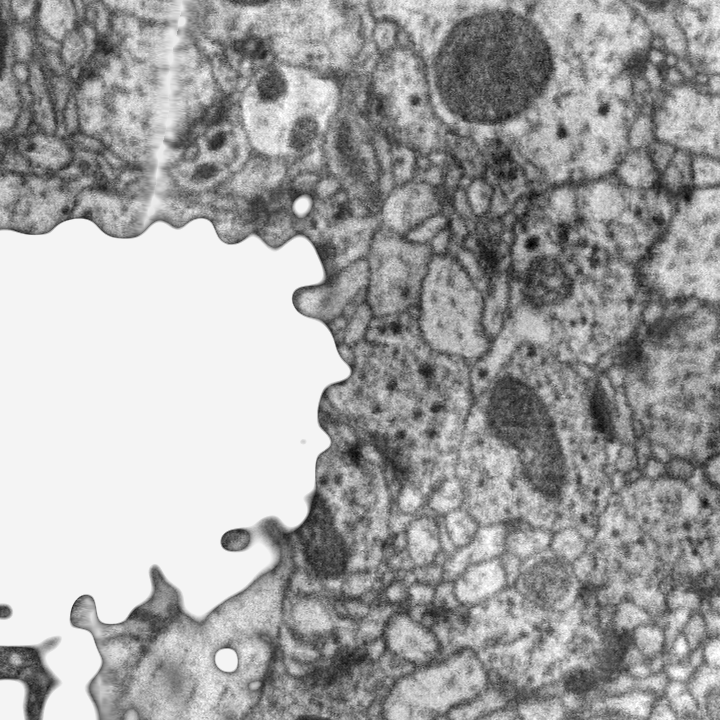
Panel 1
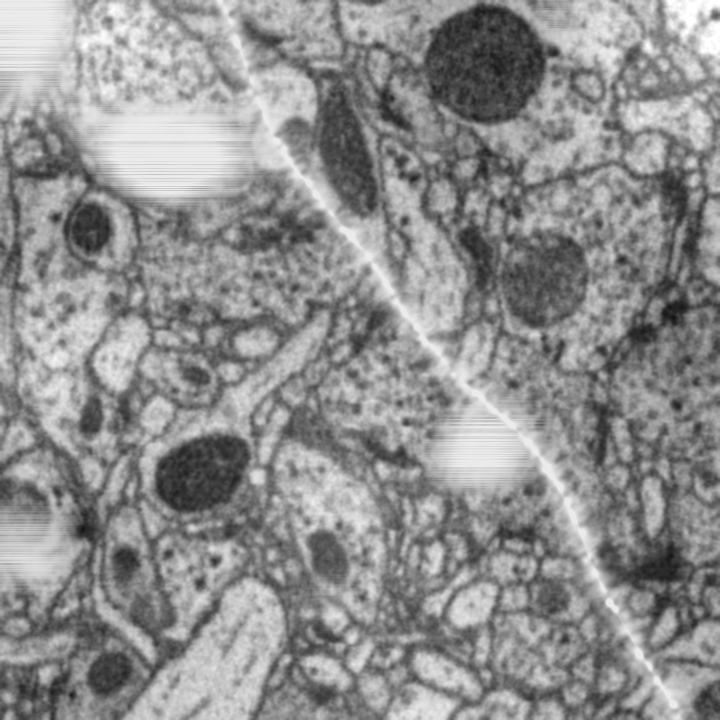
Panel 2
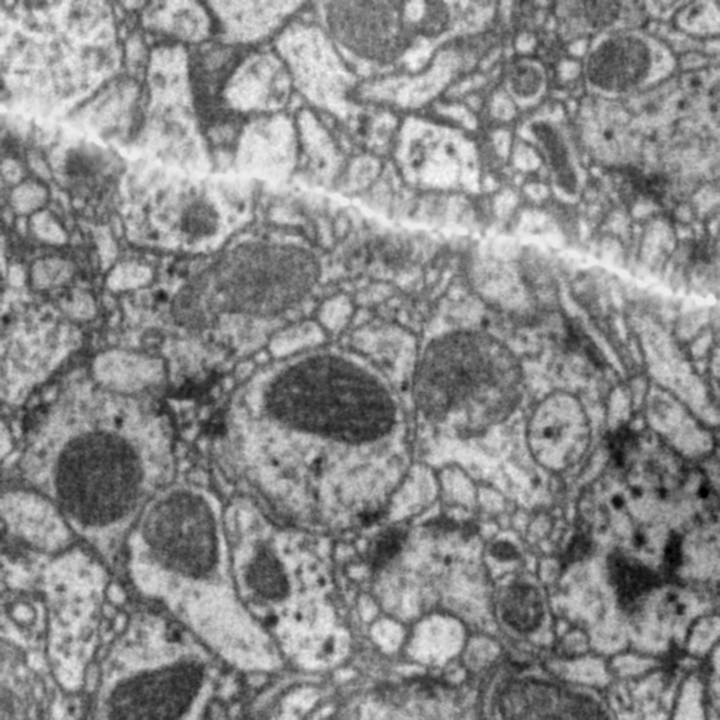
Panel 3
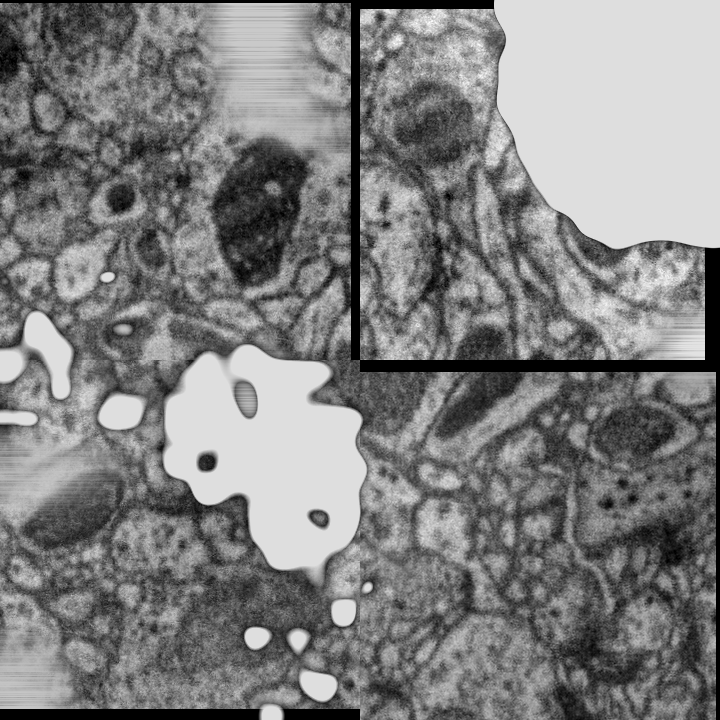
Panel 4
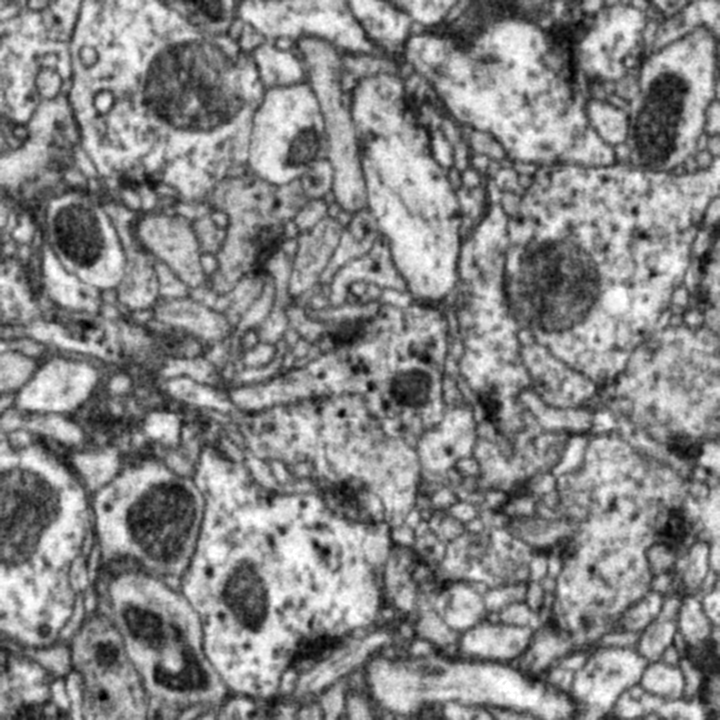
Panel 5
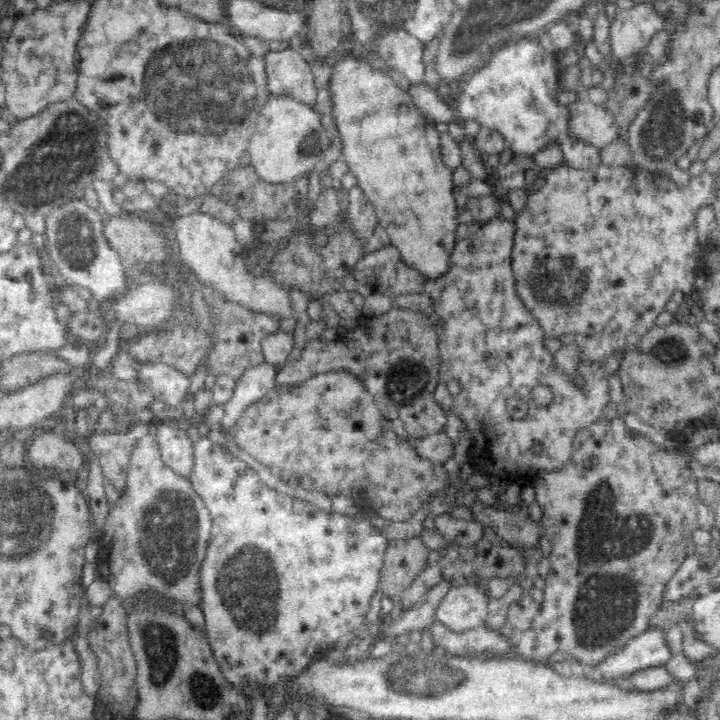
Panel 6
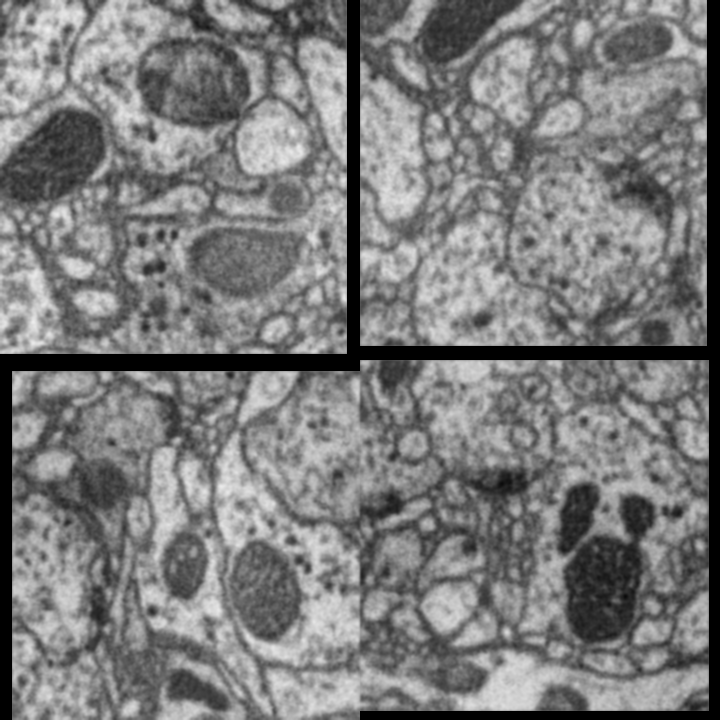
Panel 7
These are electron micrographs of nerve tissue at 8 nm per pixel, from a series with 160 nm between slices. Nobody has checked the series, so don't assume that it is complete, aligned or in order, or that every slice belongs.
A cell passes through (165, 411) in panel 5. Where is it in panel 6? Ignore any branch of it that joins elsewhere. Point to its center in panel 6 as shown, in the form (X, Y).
(177, 449)

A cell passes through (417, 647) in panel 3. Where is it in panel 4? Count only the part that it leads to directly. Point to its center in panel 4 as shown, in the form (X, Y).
(79, 267)

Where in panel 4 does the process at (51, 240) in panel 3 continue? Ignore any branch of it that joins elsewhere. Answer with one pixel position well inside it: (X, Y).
(24, 572)

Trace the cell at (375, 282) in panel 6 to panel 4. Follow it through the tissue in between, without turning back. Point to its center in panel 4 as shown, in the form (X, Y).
(391, 653)

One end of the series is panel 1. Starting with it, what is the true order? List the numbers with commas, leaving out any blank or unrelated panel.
1, 2, 5, 6, 7, 4, 3

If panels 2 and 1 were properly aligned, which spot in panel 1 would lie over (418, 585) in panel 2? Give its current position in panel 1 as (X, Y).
(414, 570)

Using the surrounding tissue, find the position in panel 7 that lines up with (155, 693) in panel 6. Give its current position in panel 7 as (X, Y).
(166, 703)

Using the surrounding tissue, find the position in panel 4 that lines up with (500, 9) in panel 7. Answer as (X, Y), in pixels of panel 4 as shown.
(510, 394)

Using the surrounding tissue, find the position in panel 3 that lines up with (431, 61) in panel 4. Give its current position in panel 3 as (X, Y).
(94, 415)

